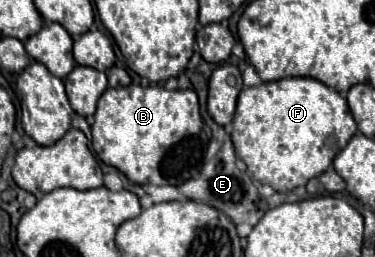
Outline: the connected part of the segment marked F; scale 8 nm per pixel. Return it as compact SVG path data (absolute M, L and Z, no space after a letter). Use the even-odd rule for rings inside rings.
M287 77L257 87L245 87L237 99L237 111L233 119L233 147L239 159L245 161L247 171L259 181L271 185L275 191L293 191L295 187L307 185L309 179L327 171L335 155L349 143L357 133L357 123L349 111L347 101L331 87L317 79Z

